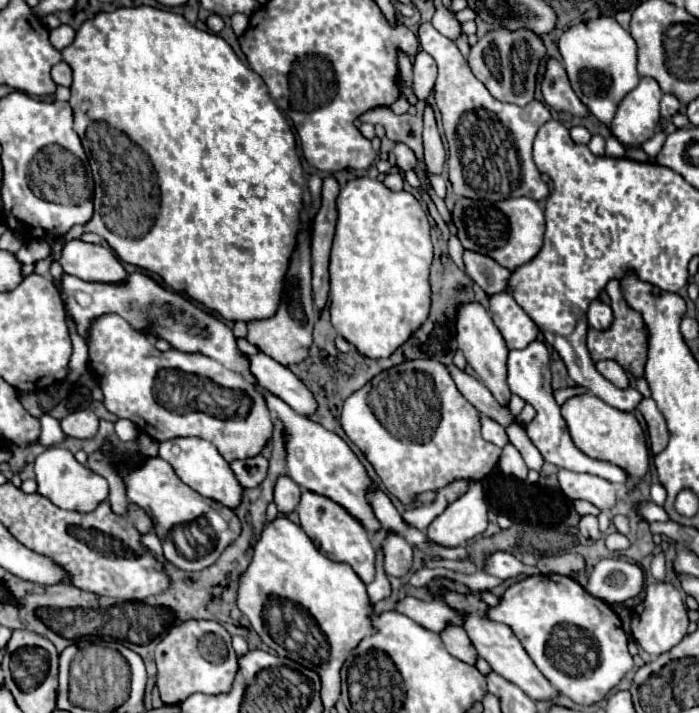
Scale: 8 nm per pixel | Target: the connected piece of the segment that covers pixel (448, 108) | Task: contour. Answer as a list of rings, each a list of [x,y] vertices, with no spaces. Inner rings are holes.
[[[421,24],[417,36],[421,48],[433,56],[439,68],[433,92],[449,144],[449,180],[453,192],[471,200],[491,202],[513,196],[527,196],[531,200],[547,198],[549,188],[533,162],[533,140],[537,130],[551,118],[549,108],[539,100],[517,106],[493,98],[473,76],[453,40],[437,32],[431,24]]]

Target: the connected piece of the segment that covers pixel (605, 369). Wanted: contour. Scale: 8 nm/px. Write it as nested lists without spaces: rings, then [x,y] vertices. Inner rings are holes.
[[[601,360],[595,364],[595,368],[609,380],[613,382],[617,388],[627,388],[629,386],[629,378],[625,374],[625,370],[615,362],[615,360]]]

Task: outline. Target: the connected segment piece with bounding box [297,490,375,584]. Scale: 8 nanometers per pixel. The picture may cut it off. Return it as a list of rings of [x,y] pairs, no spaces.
[[[307,490],[301,492],[297,512],[301,528],[313,540],[321,554],[335,562],[347,562],[365,584],[369,584],[375,578],[375,548],[367,530],[363,528],[363,524],[359,524],[359,520],[355,520],[355,516],[351,516],[345,508],[339,508],[339,504],[335,504],[333,500],[327,500],[327,496],[319,496],[317,492]]]

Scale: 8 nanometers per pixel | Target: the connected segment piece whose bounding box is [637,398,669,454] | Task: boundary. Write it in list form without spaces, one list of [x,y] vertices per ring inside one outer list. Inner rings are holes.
[[[643,398],[637,408],[639,408],[639,412],[643,414],[643,418],[647,422],[647,432],[649,432],[649,440],[651,440],[651,452],[659,454],[669,442],[665,418],[659,412],[659,408],[657,408],[653,398]]]

